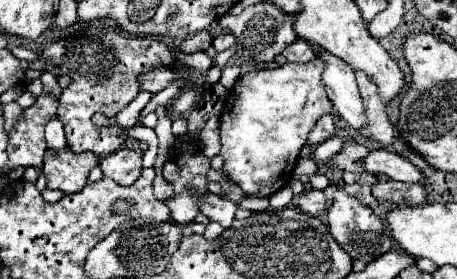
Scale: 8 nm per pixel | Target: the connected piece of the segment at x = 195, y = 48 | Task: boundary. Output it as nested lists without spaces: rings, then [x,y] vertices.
[[[199,32],[199,34],[193,34],[193,36],[189,36],[189,38],[185,38],[183,42],[181,42],[181,52],[183,54],[193,54],[193,52],[201,52],[201,50],[207,50],[211,46],[211,36],[209,36],[209,32]]]

